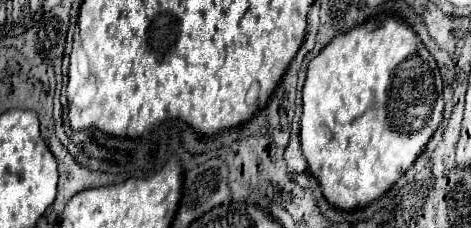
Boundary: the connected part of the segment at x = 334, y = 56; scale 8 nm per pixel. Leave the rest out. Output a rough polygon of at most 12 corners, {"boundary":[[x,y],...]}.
{"boundary":[[411,26],[335,36],[303,86],[301,150],[363,208],[443,120]]}

